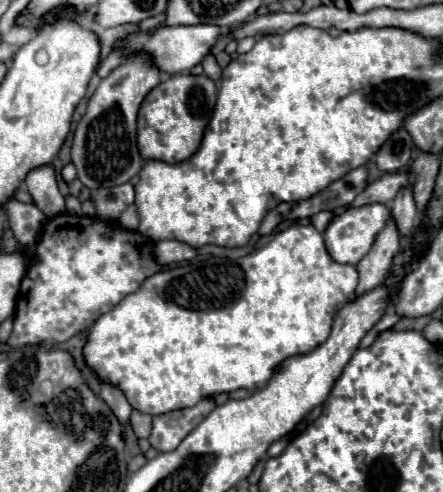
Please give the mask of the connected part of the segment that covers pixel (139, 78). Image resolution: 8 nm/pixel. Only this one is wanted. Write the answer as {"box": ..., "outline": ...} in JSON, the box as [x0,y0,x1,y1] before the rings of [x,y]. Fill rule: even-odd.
{"box":[72,54,160,190],"outline":[[[142,54],[124,60],[108,78],[100,80],[94,96],[88,100],[86,114],[76,126],[72,144],[72,162],[78,170],[78,180],[86,188],[98,190],[120,186],[142,170],[142,158],[136,146],[136,116],[148,92],[158,84],[160,72]]]}

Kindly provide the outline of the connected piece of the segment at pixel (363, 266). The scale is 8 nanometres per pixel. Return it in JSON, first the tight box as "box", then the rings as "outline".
{"box":[356,220,400,298],"outline":[[[388,220],[386,228],[378,234],[372,250],[358,262],[356,270],[360,274],[358,280],[358,288],[356,288],[356,298],[366,294],[368,290],[374,290],[376,286],[380,286],[392,266],[392,258],[398,254],[400,250],[400,236],[398,230],[394,226],[392,220]]]}

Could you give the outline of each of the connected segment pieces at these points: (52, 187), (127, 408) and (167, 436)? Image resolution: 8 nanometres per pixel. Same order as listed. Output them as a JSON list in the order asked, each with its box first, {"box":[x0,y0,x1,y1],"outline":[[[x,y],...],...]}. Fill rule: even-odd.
[{"box":[26,166,64,218],"outline":[[[42,166],[38,170],[32,170],[26,176],[26,186],[34,198],[34,204],[50,218],[60,212],[64,212],[64,196],[58,192],[56,176],[52,166]]]},{"box":[100,384,132,428],"outline":[[[102,384],[102,392],[100,392],[100,398],[108,404],[108,408],[112,410],[112,414],[118,418],[118,422],[122,424],[122,428],[126,428],[128,420],[130,420],[130,414],[132,414],[132,406],[128,404],[128,400],[124,398],[124,394],[114,388],[114,386],[108,386],[108,384]]]},{"box":[150,398,214,452],"outline":[[[206,398],[198,402],[192,408],[182,408],[182,410],[172,410],[168,414],[154,416],[152,422],[152,434],[150,434],[150,444],[160,450],[160,452],[170,452],[174,450],[184,436],[194,430],[212,410],[214,410],[214,400]]]}]

